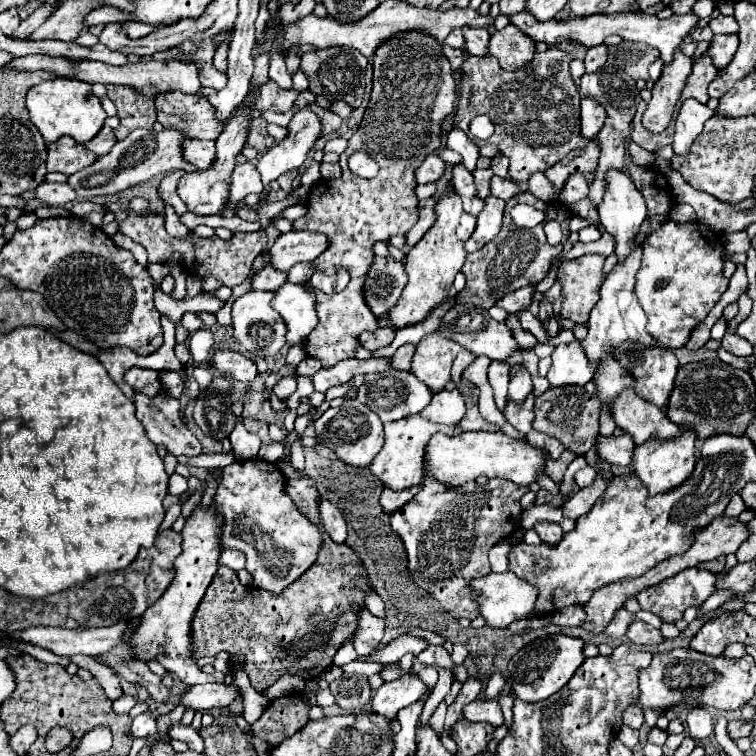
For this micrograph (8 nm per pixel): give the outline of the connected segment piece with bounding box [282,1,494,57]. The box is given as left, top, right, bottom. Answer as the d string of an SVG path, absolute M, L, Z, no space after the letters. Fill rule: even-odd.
M384 1L378 5L378 9L374 9L374 13L366 15L362 21L354 21L354 25L338 25L338 21L330 21L330 17L326 19L318 19L314 15L308 15L306 19L302 19L296 25L288 25L282 29L284 37L286 37L286 49L294 43L300 45L314 45L318 49L326 49L326 47L350 47L350 49L358 49L362 55L366 57L374 57L376 49L380 45L384 45L390 37L396 37L400 33L410 33L410 31L418 31L424 35L434 37L438 43L444 43L444 39L448 37L448 33L454 27L488 27L494 21L490 17L480 17L478 11L474 9L448 9L448 11L434 11L434 9L416 9L412 5L406 5L404 1Z

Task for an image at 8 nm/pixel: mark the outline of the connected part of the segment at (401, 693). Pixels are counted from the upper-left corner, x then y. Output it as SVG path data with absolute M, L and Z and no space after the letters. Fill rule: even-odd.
M404 673L404 677L400 677L398 681L384 683L380 689L376 689L370 707L374 713L390 719L390 731L396 735L400 731L400 723L396 721L398 711L416 703L424 693L426 685L420 681L420 677Z

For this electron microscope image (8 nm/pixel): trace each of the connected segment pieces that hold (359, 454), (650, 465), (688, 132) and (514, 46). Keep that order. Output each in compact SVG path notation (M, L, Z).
M344 399L344 405L326 409L316 421L314 431L318 441L328 447L340 461L354 467L366 467L382 449L382 421L358 399Z
M682 429L682 441L648 441L646 445L638 445L632 455L632 473L642 481L650 495L668 493L690 479L696 465L694 445L696 437L690 433L690 429Z
M686 99L680 105L678 115L676 115L676 133L674 133L674 141L672 141L676 155L690 151L690 145L702 133L706 119L710 119L713 115L714 110L708 109L706 105L698 103L694 99Z
M512 23L490 35L488 53L494 55L500 61L500 67L506 71L520 69L526 61L532 59L534 51L534 41L530 41L530 37L518 31L518 27Z

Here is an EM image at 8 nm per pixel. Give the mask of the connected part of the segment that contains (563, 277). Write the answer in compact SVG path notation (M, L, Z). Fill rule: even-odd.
M584 255L572 261L562 261L558 277L562 285L560 315L580 325L588 321L590 309L598 301L598 289L602 285L602 255Z

